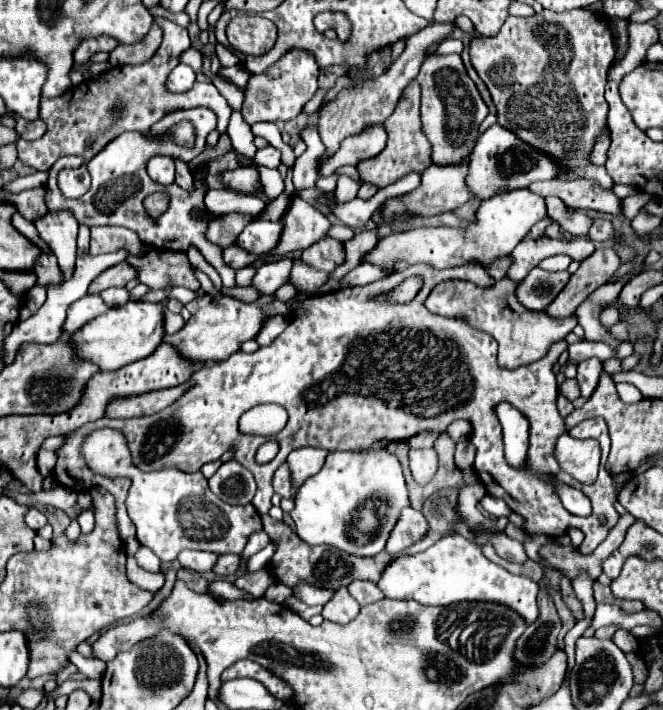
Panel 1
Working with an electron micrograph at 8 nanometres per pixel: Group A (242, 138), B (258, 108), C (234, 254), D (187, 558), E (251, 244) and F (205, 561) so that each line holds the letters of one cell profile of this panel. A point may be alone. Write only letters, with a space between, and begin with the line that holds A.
A
B
C
D F
E

